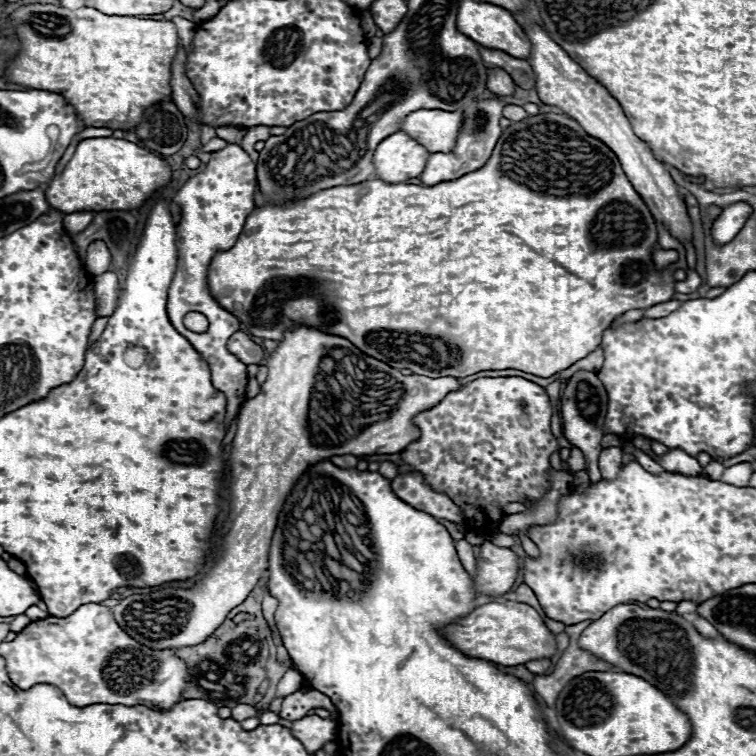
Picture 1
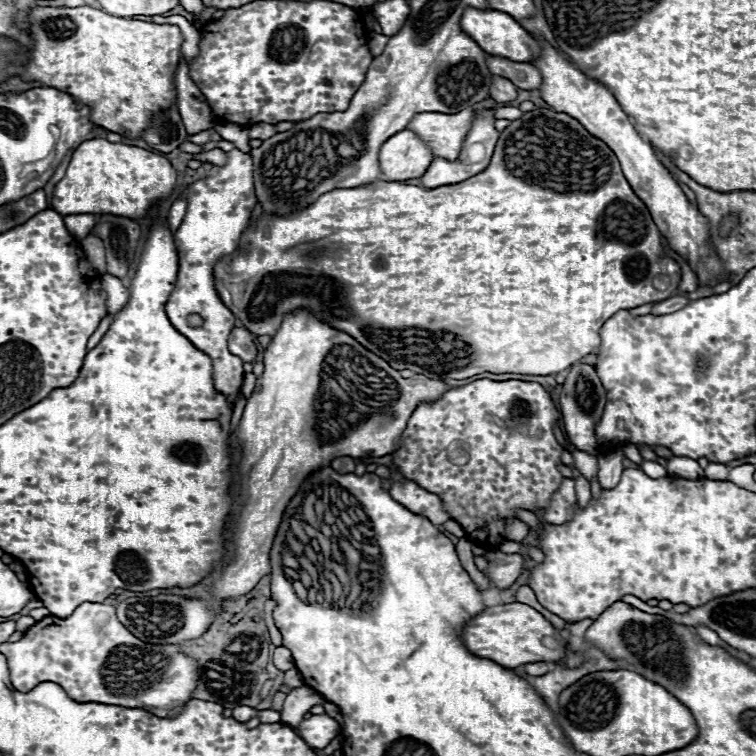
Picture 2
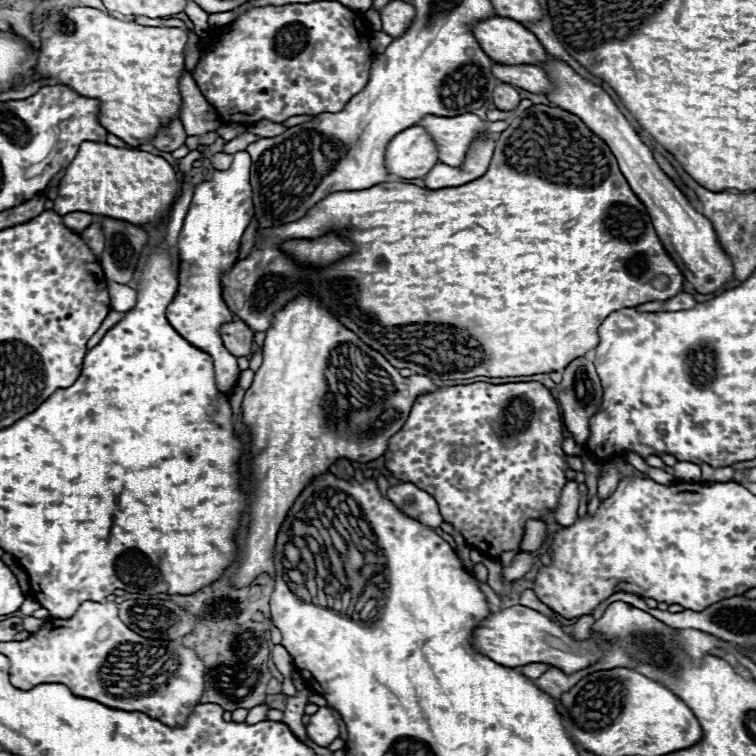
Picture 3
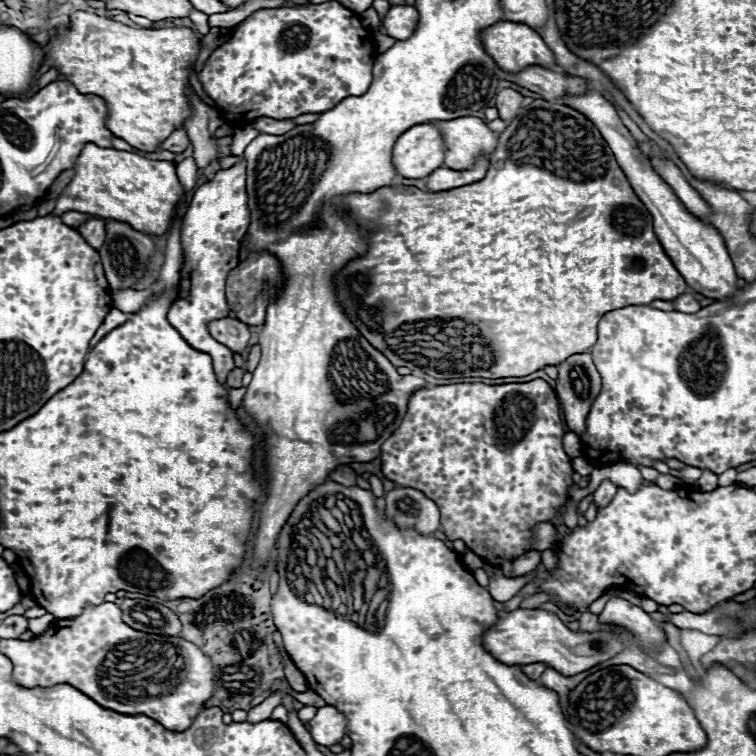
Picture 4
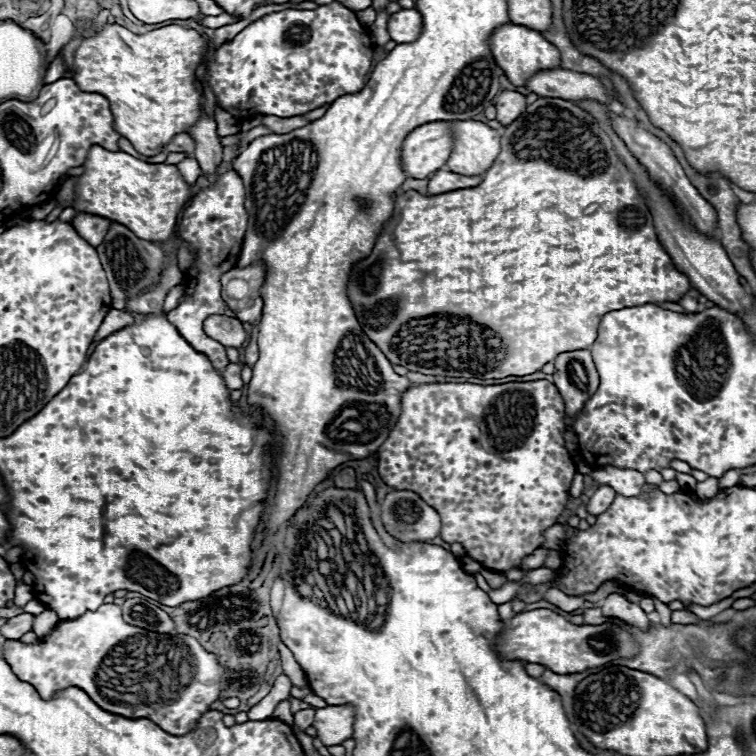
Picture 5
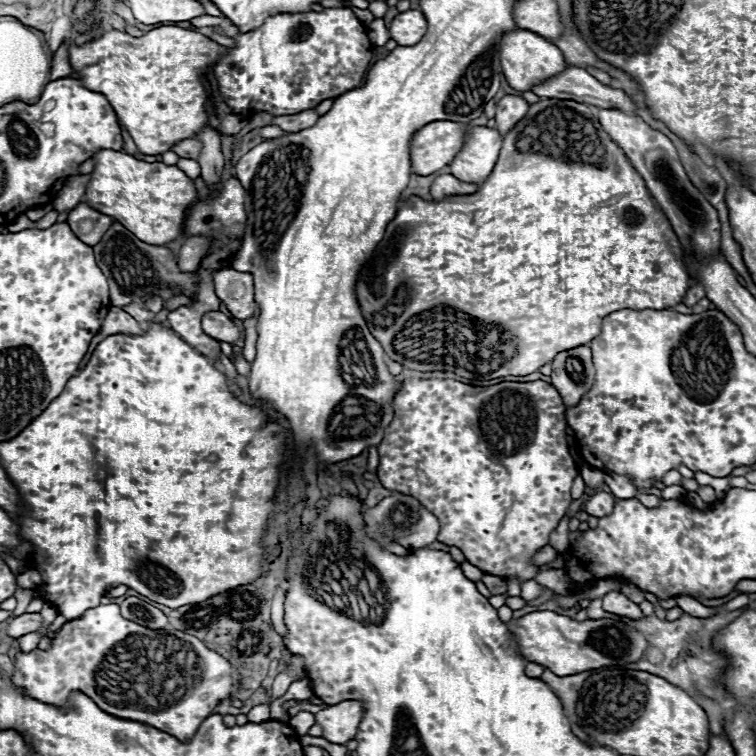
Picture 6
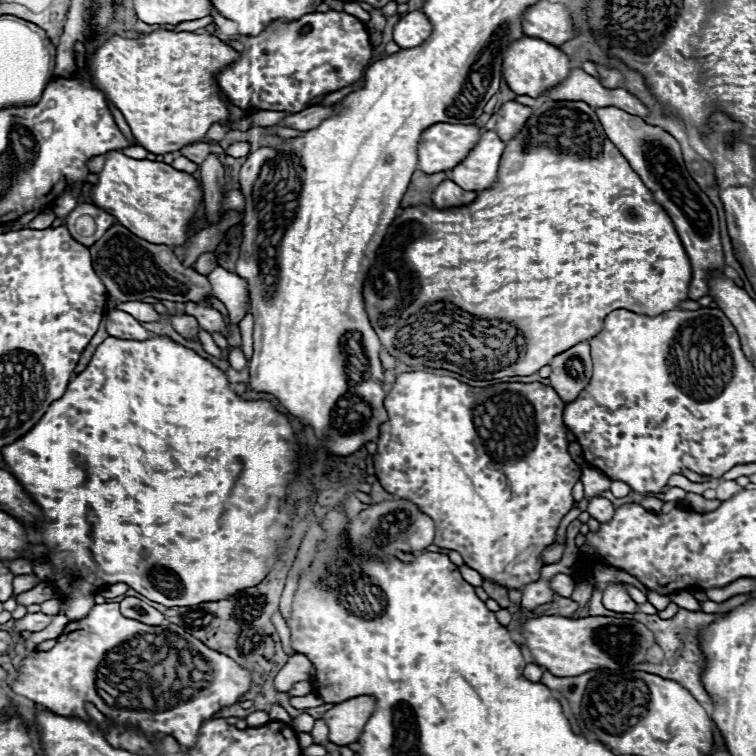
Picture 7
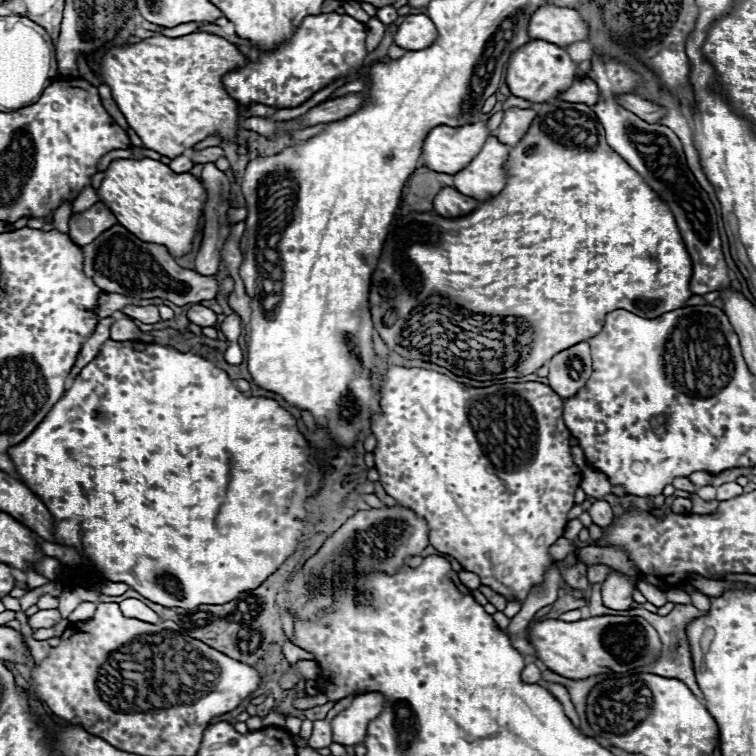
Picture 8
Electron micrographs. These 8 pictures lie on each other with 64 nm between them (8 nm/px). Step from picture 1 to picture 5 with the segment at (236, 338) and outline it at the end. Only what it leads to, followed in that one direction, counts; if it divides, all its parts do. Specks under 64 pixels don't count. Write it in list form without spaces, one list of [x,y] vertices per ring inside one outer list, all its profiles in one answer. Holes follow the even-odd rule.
[[[212,314],[204,320],[204,332],[218,340],[224,346],[238,348],[246,342],[246,332],[242,328],[242,322],[238,318],[230,318],[224,314]]]

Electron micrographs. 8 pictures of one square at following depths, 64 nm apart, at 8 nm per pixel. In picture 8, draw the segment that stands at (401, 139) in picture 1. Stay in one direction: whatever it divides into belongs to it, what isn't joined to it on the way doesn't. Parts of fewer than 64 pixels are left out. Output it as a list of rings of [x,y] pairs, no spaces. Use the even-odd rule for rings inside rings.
[[[476,122],[476,124],[464,124],[464,126],[436,126],[428,132],[422,154],[424,154],[424,166],[454,174],[458,168],[466,168],[470,160],[478,154],[478,148],[486,144],[486,140],[492,136],[488,130],[488,122]]]

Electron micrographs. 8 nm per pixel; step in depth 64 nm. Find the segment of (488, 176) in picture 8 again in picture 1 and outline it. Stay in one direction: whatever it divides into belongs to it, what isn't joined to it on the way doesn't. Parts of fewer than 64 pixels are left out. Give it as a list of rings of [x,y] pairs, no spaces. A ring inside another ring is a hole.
[[[418,110],[406,116],[402,130],[414,136],[428,152],[452,152],[462,128],[462,110]]]

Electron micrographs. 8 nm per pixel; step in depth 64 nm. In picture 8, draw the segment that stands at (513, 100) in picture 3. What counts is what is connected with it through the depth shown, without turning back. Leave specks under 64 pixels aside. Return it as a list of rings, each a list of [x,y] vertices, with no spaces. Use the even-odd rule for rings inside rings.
[[[518,108],[506,110],[500,128],[494,130],[494,136],[498,136],[498,140],[502,140],[502,144],[514,146],[528,132],[534,116],[536,116],[536,112],[532,108],[526,108],[526,110],[518,110]]]

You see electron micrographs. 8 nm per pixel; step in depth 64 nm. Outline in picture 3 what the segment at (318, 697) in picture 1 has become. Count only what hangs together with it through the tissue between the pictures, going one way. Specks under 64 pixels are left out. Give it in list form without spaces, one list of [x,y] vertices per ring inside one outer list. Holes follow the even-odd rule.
[[[302,690],[302,692],[296,692],[296,696],[290,696],[288,704],[286,704],[286,710],[284,710],[284,720],[282,720],[298,736],[298,740],[302,740],[304,744],[310,744],[310,740],[306,736],[306,730],[304,730],[304,722],[302,722],[304,708],[308,704],[310,694],[312,694],[310,690]]]

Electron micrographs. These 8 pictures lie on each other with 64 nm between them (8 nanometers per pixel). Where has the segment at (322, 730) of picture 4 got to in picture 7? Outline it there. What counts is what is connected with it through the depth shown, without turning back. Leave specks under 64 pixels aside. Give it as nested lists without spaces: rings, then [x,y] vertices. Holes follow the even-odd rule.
[[[356,696],[336,704],[322,718],[328,722],[330,742],[338,746],[348,746],[356,742],[362,734],[366,720],[372,714],[374,714],[374,696]]]

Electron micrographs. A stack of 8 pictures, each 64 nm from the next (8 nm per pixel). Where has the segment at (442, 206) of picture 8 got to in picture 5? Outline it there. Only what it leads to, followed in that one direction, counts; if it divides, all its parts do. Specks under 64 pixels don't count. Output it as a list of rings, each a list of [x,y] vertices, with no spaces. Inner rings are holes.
[[[438,170],[428,184],[428,192],[432,196],[436,194],[444,194],[444,192],[452,192],[452,190],[462,190],[462,188],[474,188],[478,186],[482,180],[482,176],[460,176],[448,170]]]

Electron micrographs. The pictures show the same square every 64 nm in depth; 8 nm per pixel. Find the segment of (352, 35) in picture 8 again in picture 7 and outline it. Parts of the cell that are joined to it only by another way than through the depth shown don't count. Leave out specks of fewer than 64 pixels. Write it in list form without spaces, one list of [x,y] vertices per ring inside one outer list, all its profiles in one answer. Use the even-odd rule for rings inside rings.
[[[314,12],[290,24],[272,22],[260,36],[246,36],[244,52],[240,52],[240,58],[234,64],[228,64],[218,74],[218,84],[226,98],[242,110],[262,108],[274,112],[300,112],[312,98],[354,84],[368,66],[370,56],[372,48],[364,22],[346,12]]]

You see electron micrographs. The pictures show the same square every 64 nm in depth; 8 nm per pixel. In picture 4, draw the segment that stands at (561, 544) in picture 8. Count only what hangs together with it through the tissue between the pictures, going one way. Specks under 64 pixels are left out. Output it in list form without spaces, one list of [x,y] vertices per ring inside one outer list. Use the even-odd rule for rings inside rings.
[[[530,550],[524,556],[514,560],[514,576],[524,576],[532,570],[536,570],[540,564],[540,550]]]

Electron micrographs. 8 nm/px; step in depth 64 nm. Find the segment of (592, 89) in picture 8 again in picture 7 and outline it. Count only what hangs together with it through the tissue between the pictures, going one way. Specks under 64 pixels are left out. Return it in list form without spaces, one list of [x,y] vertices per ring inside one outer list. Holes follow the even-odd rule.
[[[574,68],[568,76],[568,80],[564,80],[562,84],[558,84],[556,88],[548,90],[546,96],[550,100],[574,100],[574,102],[586,102],[592,108],[602,108],[602,106],[616,106],[622,108],[630,114],[636,114],[640,118],[648,116],[648,108],[630,92],[626,92],[624,88],[616,88],[616,90],[608,90],[604,88],[594,76],[586,74],[580,68]]]

